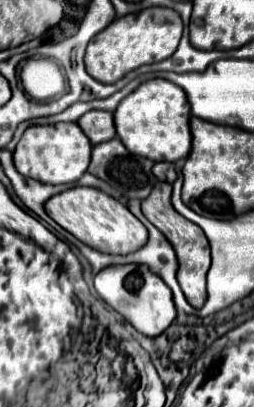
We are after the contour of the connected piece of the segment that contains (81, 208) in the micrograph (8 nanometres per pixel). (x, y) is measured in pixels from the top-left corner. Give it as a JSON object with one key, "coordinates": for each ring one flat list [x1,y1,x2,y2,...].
{"coordinates":[[72,187,68,191,62,191,50,197,44,209,62,229,102,253,126,255,140,249,148,241,146,227,128,211,128,207,94,187]]}

